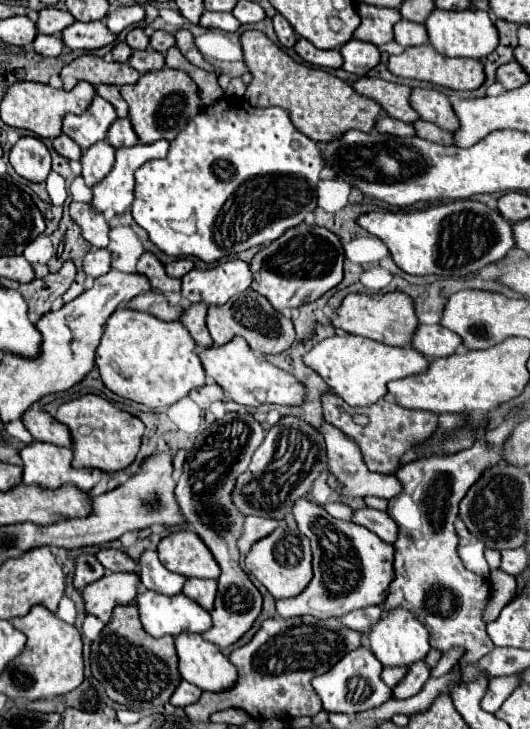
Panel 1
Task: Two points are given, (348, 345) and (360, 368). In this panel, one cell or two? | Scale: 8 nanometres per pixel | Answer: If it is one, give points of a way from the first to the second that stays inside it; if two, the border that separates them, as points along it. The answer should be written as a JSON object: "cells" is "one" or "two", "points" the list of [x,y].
{"cells":"one","points":[[357,356]]}

